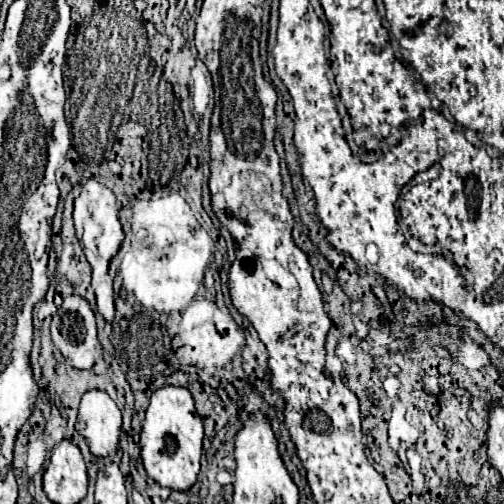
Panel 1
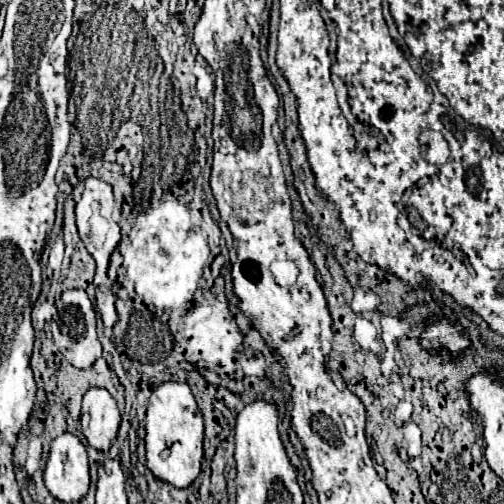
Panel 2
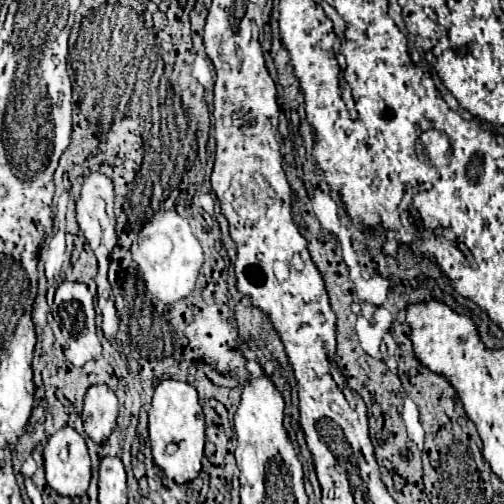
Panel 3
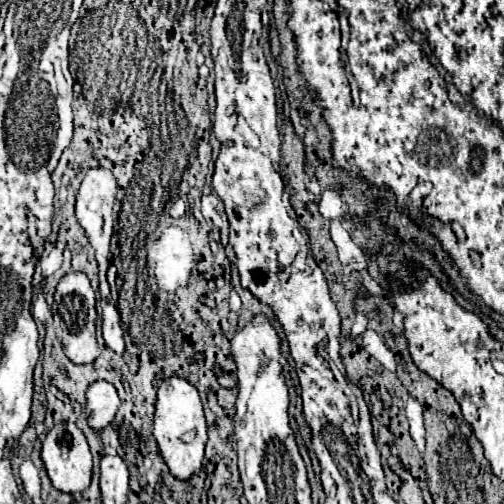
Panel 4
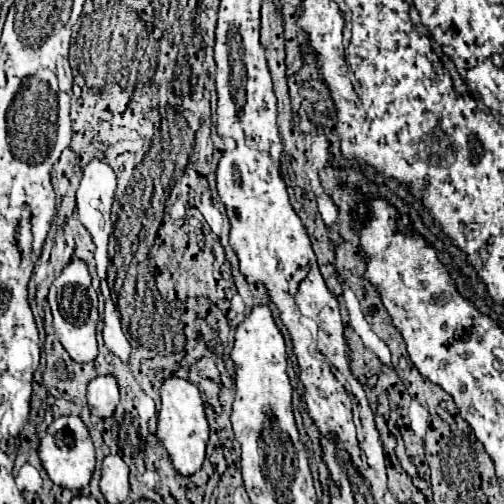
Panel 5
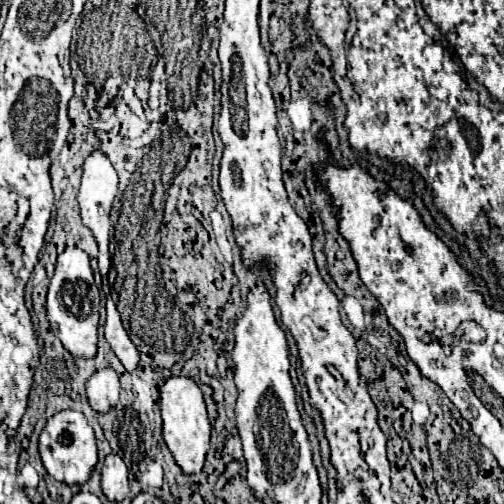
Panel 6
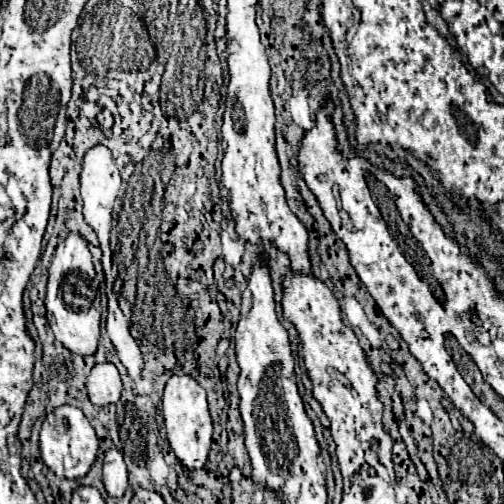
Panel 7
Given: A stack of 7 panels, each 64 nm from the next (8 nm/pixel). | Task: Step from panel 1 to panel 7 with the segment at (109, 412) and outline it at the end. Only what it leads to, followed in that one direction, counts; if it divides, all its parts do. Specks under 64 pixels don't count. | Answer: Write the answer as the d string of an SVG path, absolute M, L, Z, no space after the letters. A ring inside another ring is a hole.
M112 362L96 364L86 380L90 402L96 406L108 406L120 400L122 392L122 380L118 374L118 368Z

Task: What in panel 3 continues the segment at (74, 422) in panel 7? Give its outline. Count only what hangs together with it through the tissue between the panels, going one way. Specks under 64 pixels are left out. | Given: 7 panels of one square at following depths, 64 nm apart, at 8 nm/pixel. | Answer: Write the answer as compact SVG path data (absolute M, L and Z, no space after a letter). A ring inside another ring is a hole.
M64 426L48 438L44 446L44 466L46 466L46 480L54 492L58 492L60 496L70 496L70 498L86 494L90 476L92 476L92 464L90 464L84 438L72 426Z

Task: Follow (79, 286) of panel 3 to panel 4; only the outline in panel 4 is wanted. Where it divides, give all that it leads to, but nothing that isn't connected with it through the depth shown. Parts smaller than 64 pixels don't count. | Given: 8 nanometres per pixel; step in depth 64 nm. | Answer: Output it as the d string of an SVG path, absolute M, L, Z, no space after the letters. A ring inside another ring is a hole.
M72 270L68 272L64 278L60 278L60 282L54 288L54 328L56 328L56 336L64 346L66 356L74 362L74 364L88 364L94 362L100 354L98 344L96 344L96 300L94 300L94 290L90 286L88 276L82 270Z

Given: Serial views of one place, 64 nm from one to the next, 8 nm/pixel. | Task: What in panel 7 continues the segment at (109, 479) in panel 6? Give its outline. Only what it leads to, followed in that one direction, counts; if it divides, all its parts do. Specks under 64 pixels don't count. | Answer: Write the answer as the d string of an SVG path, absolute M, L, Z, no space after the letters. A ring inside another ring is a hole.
M116 448L106 450L104 454L104 468L102 468L102 482L110 496L120 498L128 486L128 470L122 458L122 452Z

